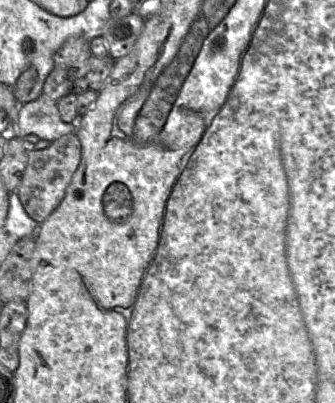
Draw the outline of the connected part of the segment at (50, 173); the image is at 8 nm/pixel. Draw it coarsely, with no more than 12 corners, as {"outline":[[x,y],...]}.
{"outline":[[76,133],[29,149],[16,193],[41,224],[80,162]]}

